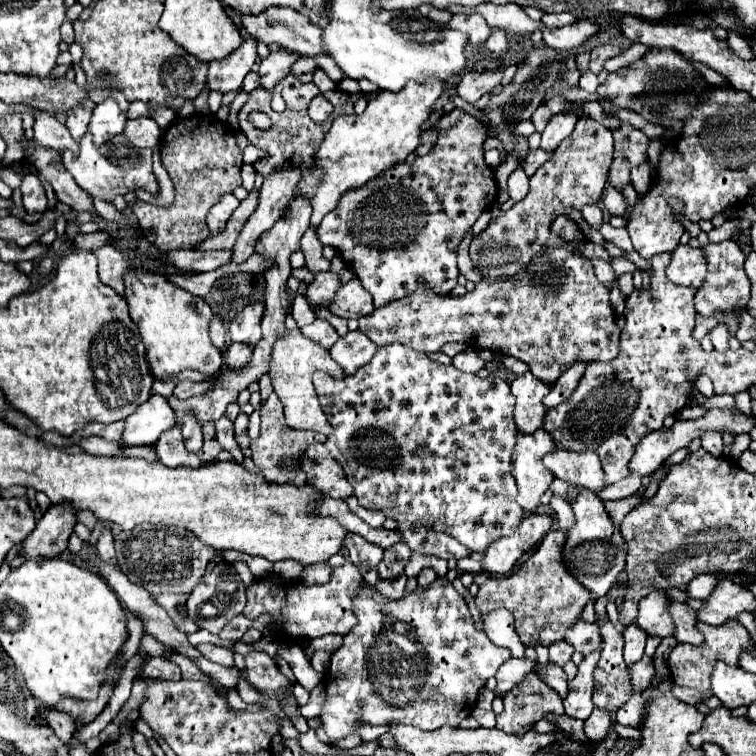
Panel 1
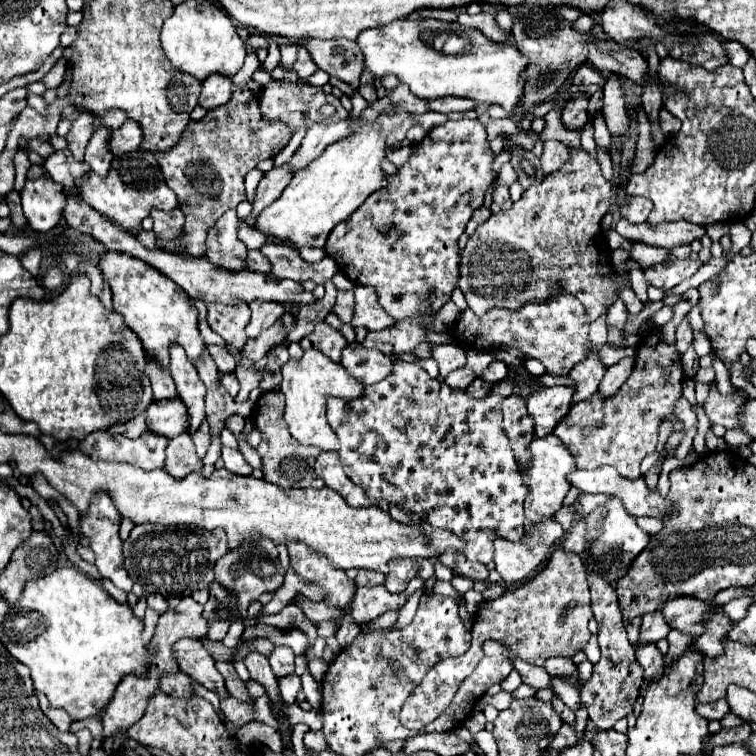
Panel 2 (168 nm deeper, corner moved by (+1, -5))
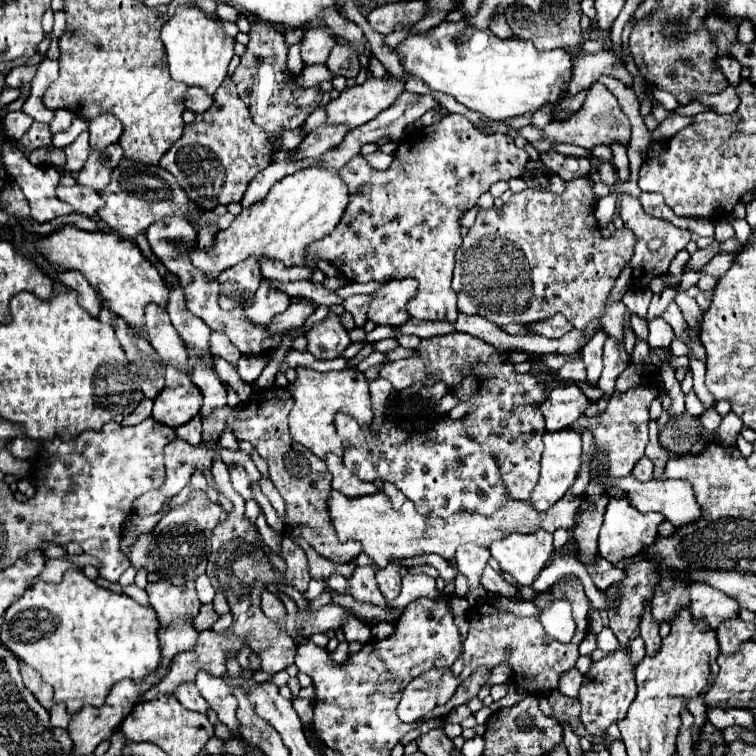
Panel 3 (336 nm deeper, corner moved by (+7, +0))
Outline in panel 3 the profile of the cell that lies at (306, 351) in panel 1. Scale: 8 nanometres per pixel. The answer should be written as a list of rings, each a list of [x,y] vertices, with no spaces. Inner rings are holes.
[[[297,366],[297,378],[291,382],[293,390],[293,408],[289,412],[289,430],[291,438],[311,450],[315,456],[325,458],[327,452],[337,456],[343,454],[341,440],[333,426],[335,412],[343,410],[351,414],[357,422],[371,422],[371,398],[369,398],[369,380],[357,368],[341,370],[341,372],[317,372],[305,366]]]

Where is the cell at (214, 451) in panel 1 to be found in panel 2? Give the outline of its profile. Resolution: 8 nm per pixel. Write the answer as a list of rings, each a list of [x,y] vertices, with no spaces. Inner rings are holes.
[[[203,421],[203,423],[199,425],[199,429],[195,431],[195,435],[191,435],[191,437],[193,437],[193,443],[195,443],[195,447],[197,447],[197,455],[199,455],[199,457],[205,457],[205,453],[207,453],[207,449],[209,449],[209,443],[211,443],[209,423]]]

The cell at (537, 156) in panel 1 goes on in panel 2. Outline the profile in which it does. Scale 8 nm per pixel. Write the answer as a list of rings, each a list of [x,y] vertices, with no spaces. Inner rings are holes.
[[[547,141],[545,143],[541,165],[543,165],[543,171],[547,175],[559,171],[559,167],[563,163],[567,163],[567,159],[571,159],[571,155],[569,155],[569,149],[563,143],[559,143],[559,141]]]

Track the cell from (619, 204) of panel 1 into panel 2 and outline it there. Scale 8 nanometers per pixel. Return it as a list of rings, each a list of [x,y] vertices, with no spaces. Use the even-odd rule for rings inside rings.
[[[629,197],[629,205],[625,207],[619,205],[619,213],[631,223],[645,223],[651,213],[651,201],[643,197]]]

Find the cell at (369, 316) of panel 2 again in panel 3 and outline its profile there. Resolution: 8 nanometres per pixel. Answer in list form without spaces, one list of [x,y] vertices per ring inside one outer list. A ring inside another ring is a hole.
[[[413,278],[391,280],[381,284],[379,290],[371,294],[371,304],[367,312],[367,320],[387,326],[401,326],[409,320],[405,314],[405,302],[417,294],[417,282]]]

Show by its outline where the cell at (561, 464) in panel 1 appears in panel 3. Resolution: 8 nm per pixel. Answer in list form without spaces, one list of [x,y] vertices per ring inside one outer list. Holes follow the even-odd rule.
[[[633,474],[625,476],[625,478],[613,478],[611,480],[611,486],[613,488],[621,488],[631,506],[639,512],[657,512],[657,514],[663,514],[673,526],[683,526],[683,524],[689,524],[693,520],[699,518],[699,506],[693,498],[693,490],[689,486],[689,482],[681,482],[681,480],[649,480],[649,482],[639,482]]]

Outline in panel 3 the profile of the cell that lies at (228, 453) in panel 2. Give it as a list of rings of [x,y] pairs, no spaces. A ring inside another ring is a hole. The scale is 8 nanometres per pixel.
[[[233,464],[233,466],[229,466],[229,474],[231,474],[231,484],[233,484],[233,488],[245,498],[245,500],[249,500],[251,498],[251,488],[249,488],[249,476],[247,476],[247,472],[241,468],[241,466],[237,466],[237,464]]]

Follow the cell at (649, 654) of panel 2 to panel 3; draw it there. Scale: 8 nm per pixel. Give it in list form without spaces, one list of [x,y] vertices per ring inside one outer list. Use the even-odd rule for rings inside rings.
[[[647,604],[647,610],[641,618],[641,638],[645,642],[645,650],[647,650],[647,656],[655,656],[659,646],[661,646],[661,638],[659,638],[659,626],[657,622],[653,620],[651,612],[649,612],[649,604]]]

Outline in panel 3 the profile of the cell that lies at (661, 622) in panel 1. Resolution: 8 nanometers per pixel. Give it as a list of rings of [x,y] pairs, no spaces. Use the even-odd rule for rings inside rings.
[[[697,582],[697,584],[691,584],[689,610],[695,622],[703,620],[715,630],[725,618],[737,616],[739,604],[727,594],[721,594],[721,590],[715,590],[713,586],[709,586],[707,582]]]

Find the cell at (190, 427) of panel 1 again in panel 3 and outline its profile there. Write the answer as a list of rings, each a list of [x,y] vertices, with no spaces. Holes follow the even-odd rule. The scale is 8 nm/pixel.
[[[147,306],[145,320],[147,320],[147,338],[161,356],[163,364],[187,372],[187,352],[179,334],[173,330],[167,310],[161,310],[161,306]]]

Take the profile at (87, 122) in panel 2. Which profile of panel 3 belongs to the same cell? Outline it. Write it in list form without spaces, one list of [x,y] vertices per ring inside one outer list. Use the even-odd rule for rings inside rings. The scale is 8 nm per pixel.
[[[81,132],[73,144],[69,144],[69,146],[63,148],[63,152],[67,156],[65,168],[69,172],[79,172],[81,166],[85,164],[85,158],[89,156],[89,134]]]

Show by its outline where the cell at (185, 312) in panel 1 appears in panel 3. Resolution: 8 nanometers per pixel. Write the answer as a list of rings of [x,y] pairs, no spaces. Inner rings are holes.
[[[65,226],[65,228],[53,232],[51,236],[43,238],[37,244],[37,248],[59,270],[79,270],[87,278],[87,282],[99,292],[103,306],[109,308],[111,312],[115,312],[117,316],[121,316],[129,326],[133,326],[135,332],[145,332],[145,308],[147,308],[147,304],[153,302],[161,308],[167,308],[171,288],[165,284],[165,280],[161,278],[157,268],[151,266],[151,262],[143,256],[139,246],[135,242],[131,242],[129,238],[121,238],[117,232],[85,232],[85,230],[79,230],[73,226]]]

